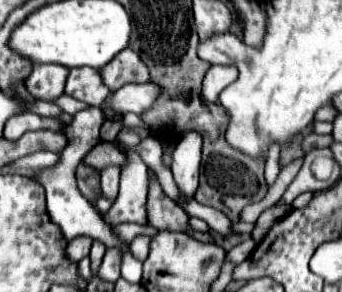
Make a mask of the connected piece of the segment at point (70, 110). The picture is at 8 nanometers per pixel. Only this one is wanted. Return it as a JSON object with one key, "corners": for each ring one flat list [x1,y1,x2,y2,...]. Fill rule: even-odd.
{"corners":[[66,93,64,95,60,95,58,99,54,99,52,101,54,105,58,105,64,113,68,113,68,115,74,115,76,111,80,111,80,109,84,109,84,107,88,107,88,105,84,105,82,101,78,101,78,99,74,99,74,97,68,97]]}

